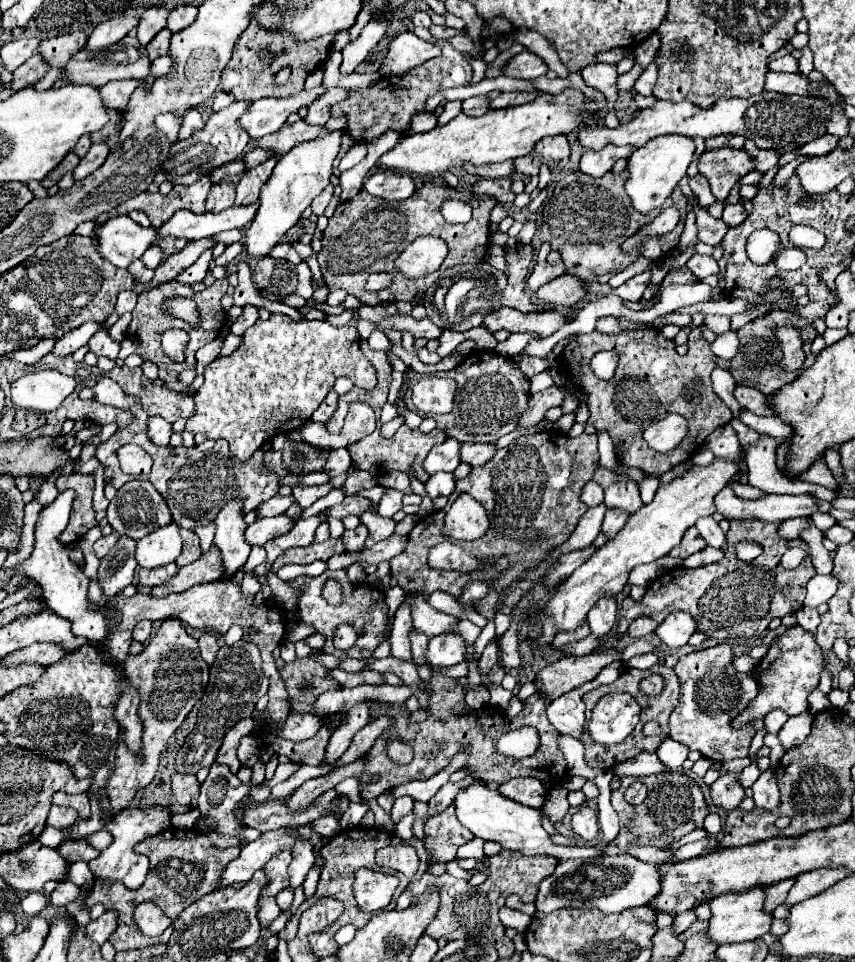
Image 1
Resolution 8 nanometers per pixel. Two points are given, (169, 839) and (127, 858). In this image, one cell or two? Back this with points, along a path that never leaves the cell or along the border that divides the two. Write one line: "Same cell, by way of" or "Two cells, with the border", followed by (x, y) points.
Two cells, with the border (146, 880), (149, 872), (149, 858), (146, 855), (137, 853), (135, 847), (140, 842), (157, 836), (160, 832), (171, 827)

